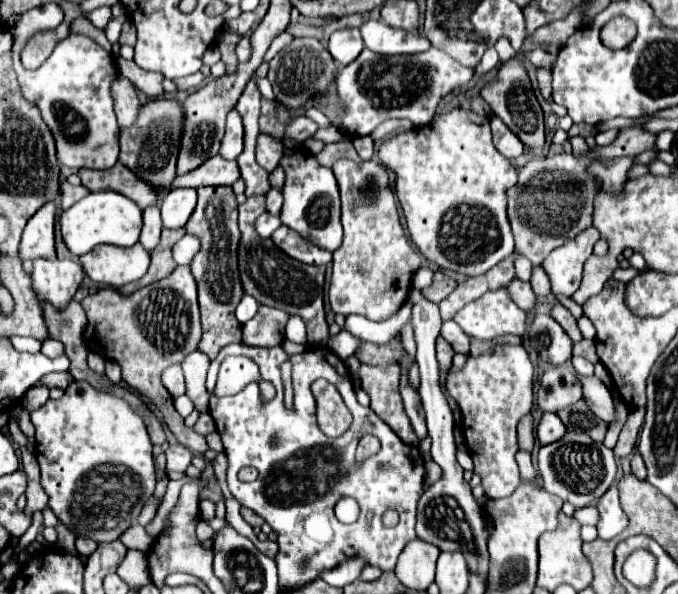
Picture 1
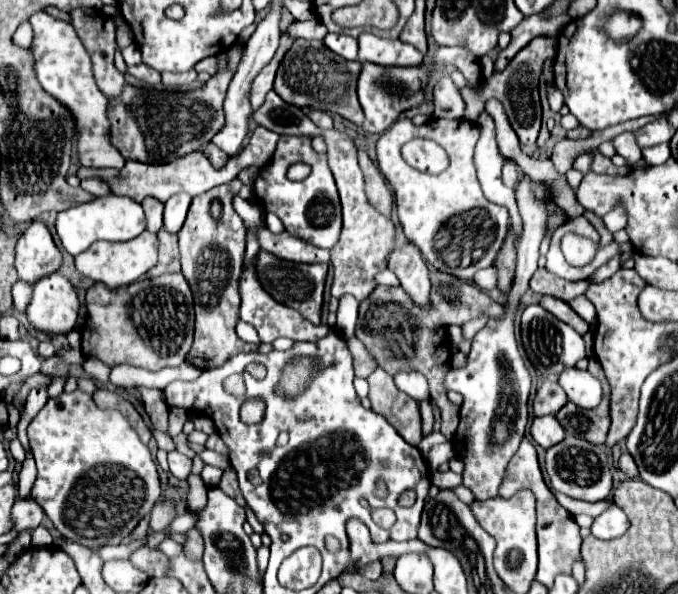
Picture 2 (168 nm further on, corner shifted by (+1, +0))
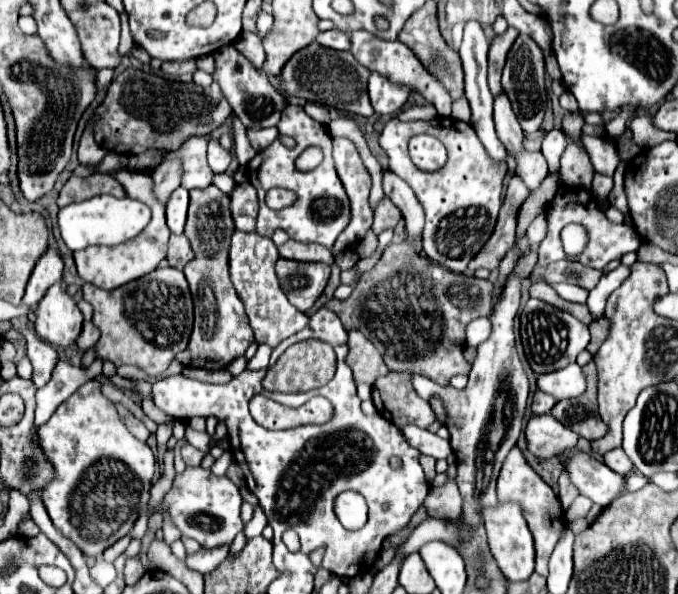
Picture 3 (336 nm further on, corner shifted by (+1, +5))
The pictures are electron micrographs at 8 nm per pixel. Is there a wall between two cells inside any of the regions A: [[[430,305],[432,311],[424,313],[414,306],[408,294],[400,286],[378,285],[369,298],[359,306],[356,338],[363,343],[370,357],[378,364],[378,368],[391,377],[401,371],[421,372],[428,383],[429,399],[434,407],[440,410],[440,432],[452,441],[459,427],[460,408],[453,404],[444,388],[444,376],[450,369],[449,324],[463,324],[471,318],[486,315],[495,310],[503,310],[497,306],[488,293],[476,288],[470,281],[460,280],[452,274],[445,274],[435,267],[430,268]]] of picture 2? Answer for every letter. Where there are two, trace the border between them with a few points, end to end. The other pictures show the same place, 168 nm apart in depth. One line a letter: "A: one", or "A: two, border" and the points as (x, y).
A: one

